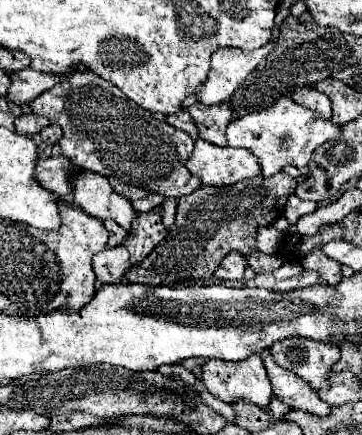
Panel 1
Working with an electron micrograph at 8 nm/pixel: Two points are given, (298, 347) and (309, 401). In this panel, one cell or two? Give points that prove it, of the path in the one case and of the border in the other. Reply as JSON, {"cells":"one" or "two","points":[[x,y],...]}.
{"cells":"two","points":[[270,348],[272,357],[274,357],[275,362],[279,366],[294,372],[313,390],[317,391]]}

